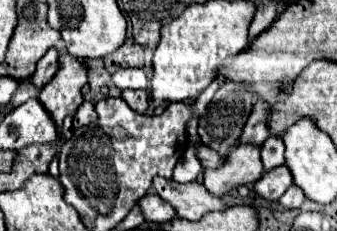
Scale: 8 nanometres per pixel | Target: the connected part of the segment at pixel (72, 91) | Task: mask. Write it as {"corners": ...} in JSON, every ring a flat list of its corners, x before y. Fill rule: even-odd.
{"corners":[[64,53,60,57,60,73,42,87,38,101,50,113,56,123,56,131,60,135,60,127,64,117,74,115,78,105,82,103,82,87,86,85,86,67,80,65,72,55]]}

